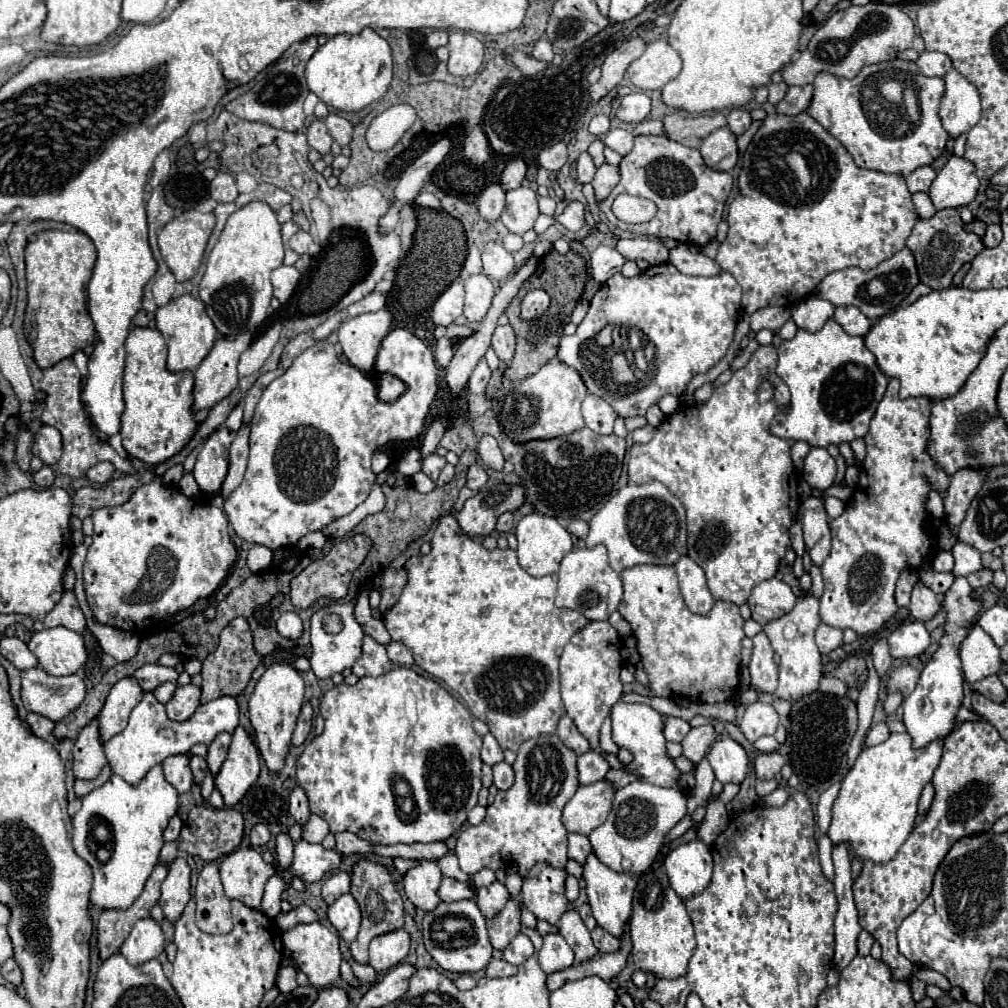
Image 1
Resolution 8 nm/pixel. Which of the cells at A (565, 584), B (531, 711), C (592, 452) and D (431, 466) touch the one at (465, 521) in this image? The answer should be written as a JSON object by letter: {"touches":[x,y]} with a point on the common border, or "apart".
{"A":"apart","B":{"touches":[460,530]},"C":{"touches":[524,490]},"D":"apart"}

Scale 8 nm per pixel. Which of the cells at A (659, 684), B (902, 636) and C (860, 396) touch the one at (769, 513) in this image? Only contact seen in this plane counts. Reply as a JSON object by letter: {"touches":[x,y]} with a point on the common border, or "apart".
{"A":{"touches":[730,601]},"B":"apart","C":{"touches":[789,402]}}

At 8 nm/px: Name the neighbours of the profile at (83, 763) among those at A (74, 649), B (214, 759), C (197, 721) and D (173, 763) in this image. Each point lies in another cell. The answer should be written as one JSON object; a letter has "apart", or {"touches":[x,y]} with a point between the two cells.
{"A":"apart","B":"apart","C":{"touches":[105,754]},"D":"apart"}

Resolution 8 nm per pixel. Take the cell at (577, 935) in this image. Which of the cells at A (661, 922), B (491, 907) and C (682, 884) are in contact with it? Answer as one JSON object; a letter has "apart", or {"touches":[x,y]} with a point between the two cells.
{"A":"apart","B":"apart","C":"apart"}

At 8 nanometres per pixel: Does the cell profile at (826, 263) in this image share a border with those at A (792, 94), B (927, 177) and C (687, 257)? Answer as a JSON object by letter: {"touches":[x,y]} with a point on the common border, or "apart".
{"A":{"touches":[789,115]},"B":{"touches":[907,185]},"C":{"touches":[718,264]}}

